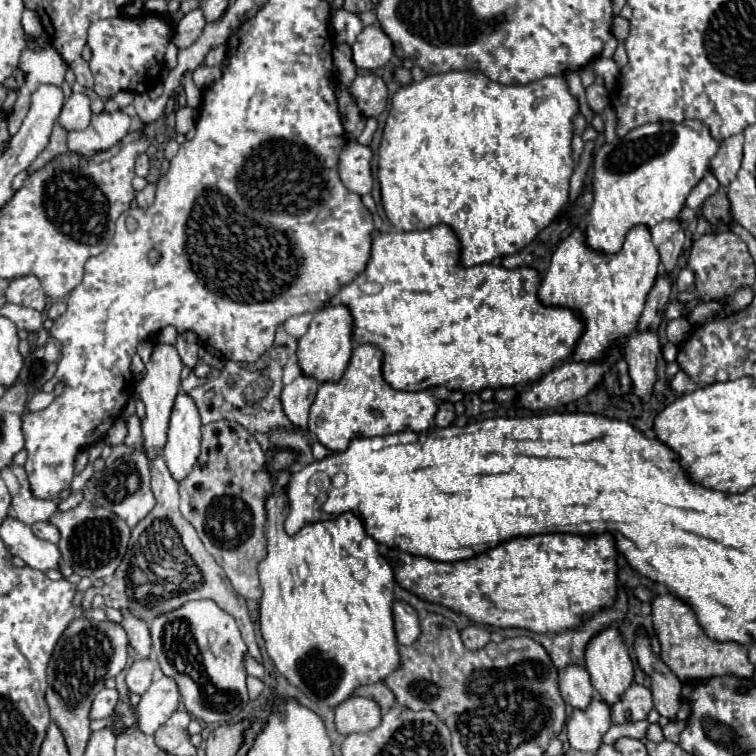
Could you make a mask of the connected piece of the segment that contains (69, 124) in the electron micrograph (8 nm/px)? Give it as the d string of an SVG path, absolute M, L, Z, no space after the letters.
M73 93L61 109L59 115L59 123L67 129L67 131L81 131L89 127L91 121L91 109L89 109L91 99L85 93Z

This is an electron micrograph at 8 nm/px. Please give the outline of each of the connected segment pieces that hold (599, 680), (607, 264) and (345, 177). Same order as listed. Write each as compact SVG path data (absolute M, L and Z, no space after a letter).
M607 627L591 637L585 649L585 667L591 675L591 685L601 695L605 703L615 703L625 693L625 689L633 683L633 661L627 653L627 647L623 643L623 637L617 627Z
M635 225L619 253L601 253L587 245L585 229L577 227L559 243L551 257L547 275L539 287L543 305L559 305L579 311L585 321L585 333L573 353L575 361L593 361L603 357L611 343L625 343L637 327L647 293L659 275L659 251L651 243L651 231L645 225Z
M359 141L345 143L339 155L339 177L349 191L357 195L371 193L373 187L371 159L373 159L373 151L369 145L363 145Z

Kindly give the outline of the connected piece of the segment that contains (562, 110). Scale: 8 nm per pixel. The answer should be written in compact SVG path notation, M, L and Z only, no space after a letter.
M449 71L449 73L437 73L427 75L423 81L413 81L409 85L399 87L399 91L391 99L391 111L383 129L383 139L377 151L378 167L376 178L379 181L381 197L383 197L383 209L387 213L387 219L393 223L399 231L417 231L417 229L429 229L433 225L445 223L449 225L455 235L461 241L461 265L471 267L479 263L491 263L499 257L513 255L527 247L535 235L545 229L549 223L557 218L561 207L569 201L569 179L573 173L573 157L571 157L571 139L573 139L573 119L579 115L579 103L569 91L569 83L565 77L543 77L539 81L533 81L529 85L501 85L497 81L491 81L487 75L479 71Z

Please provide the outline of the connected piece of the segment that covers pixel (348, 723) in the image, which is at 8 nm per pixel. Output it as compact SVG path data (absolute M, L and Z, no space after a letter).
M349 697L335 707L335 725L341 735L363 733L381 723L381 707L367 697Z

